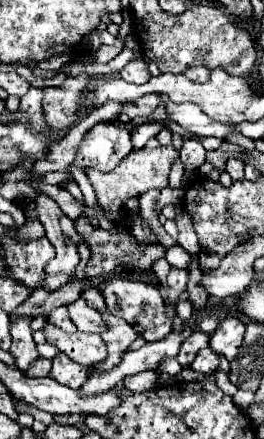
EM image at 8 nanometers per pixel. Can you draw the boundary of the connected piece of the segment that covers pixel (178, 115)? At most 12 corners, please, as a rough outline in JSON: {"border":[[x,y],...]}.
{"border":[[166,102],[170,122],[222,140],[236,132],[210,120],[194,104]]}

